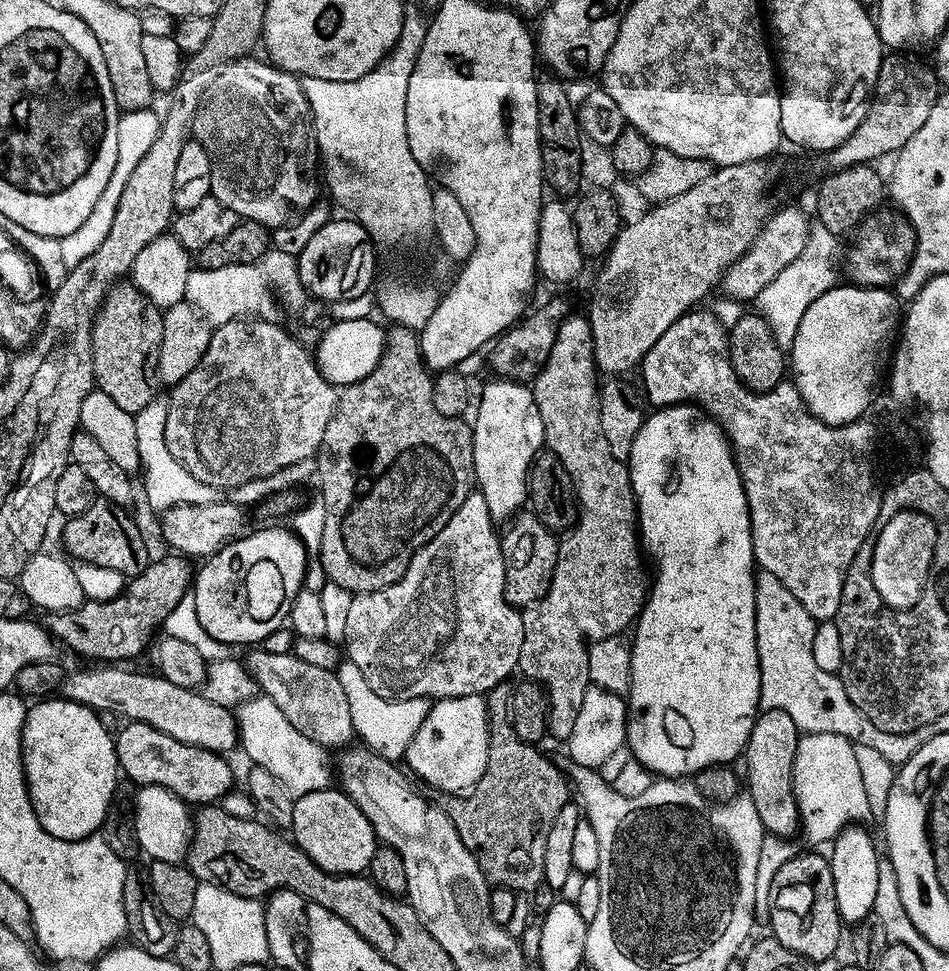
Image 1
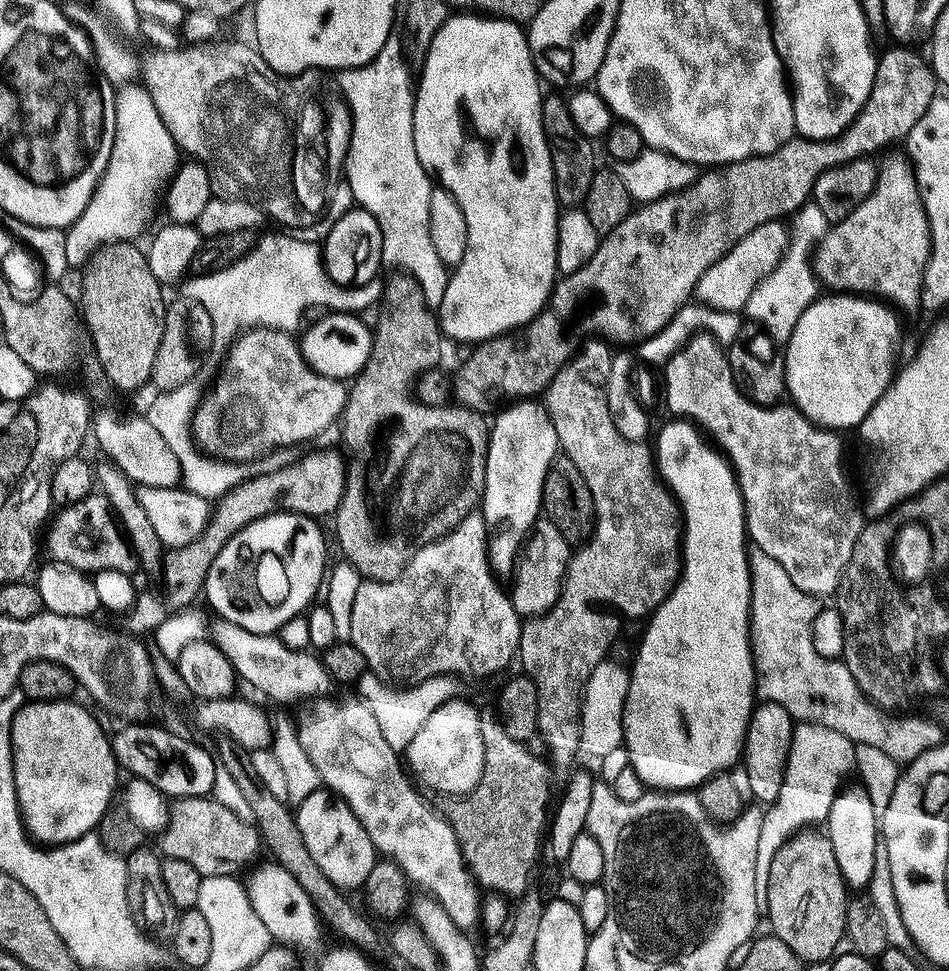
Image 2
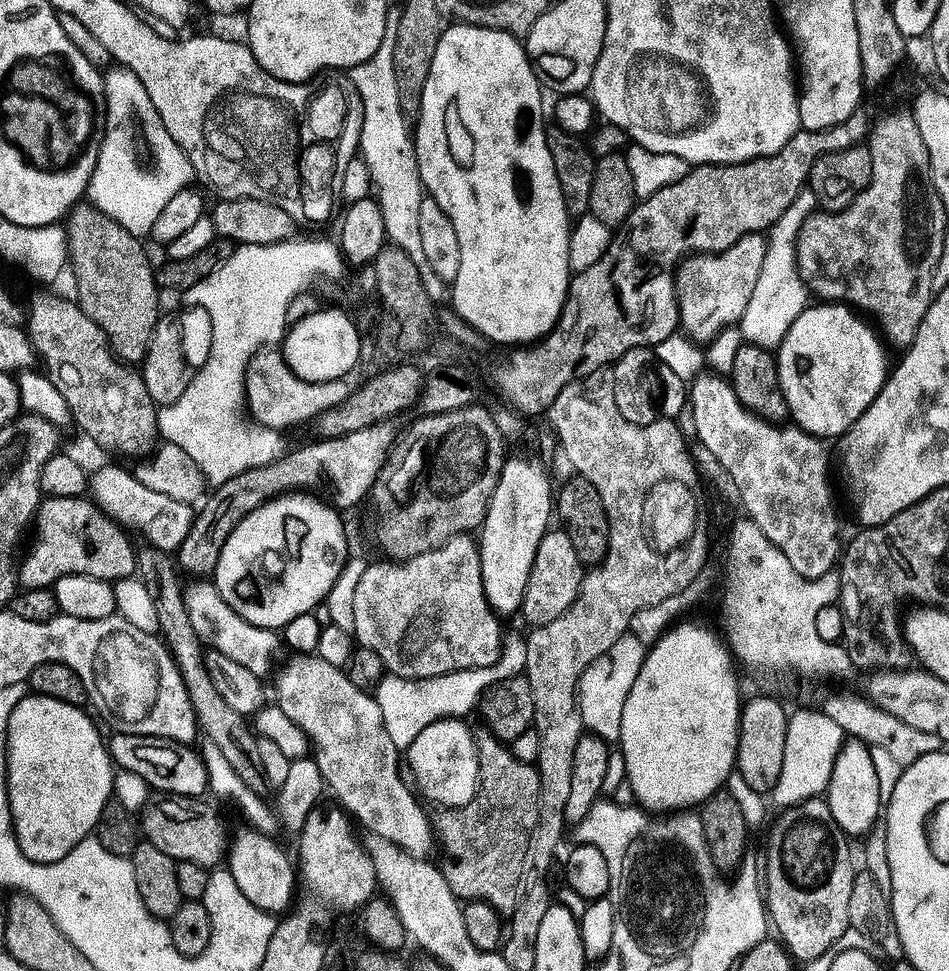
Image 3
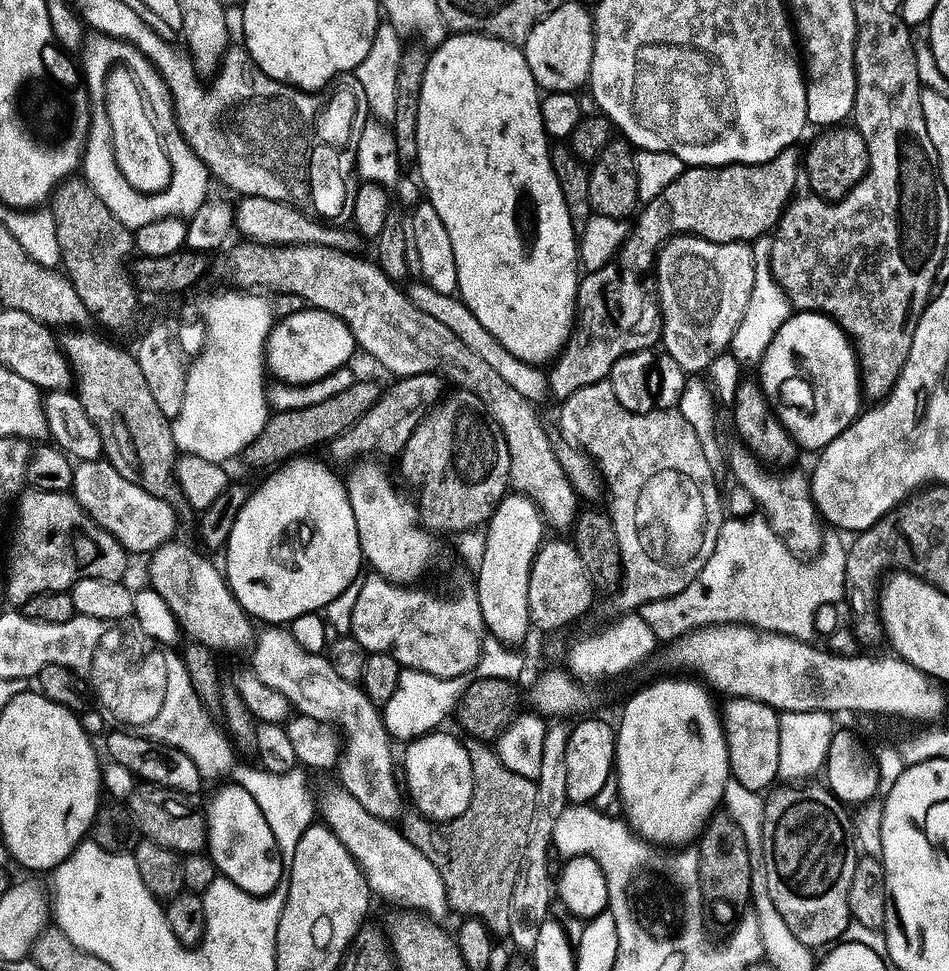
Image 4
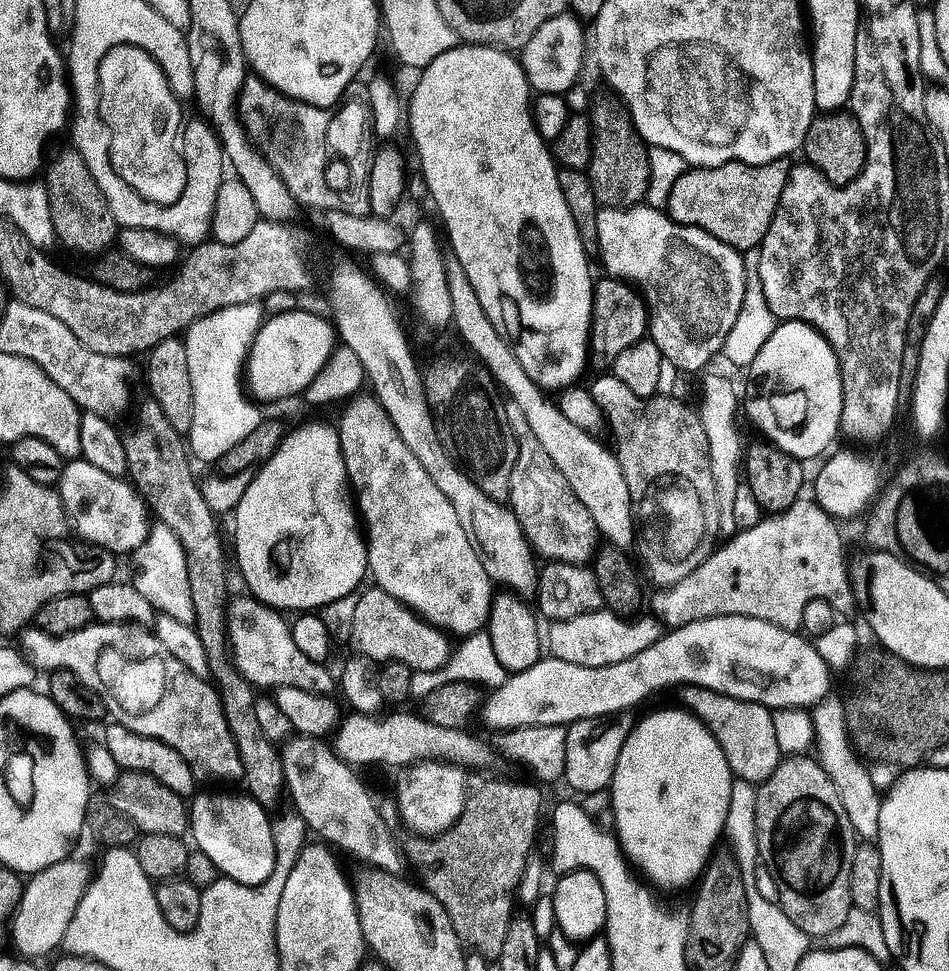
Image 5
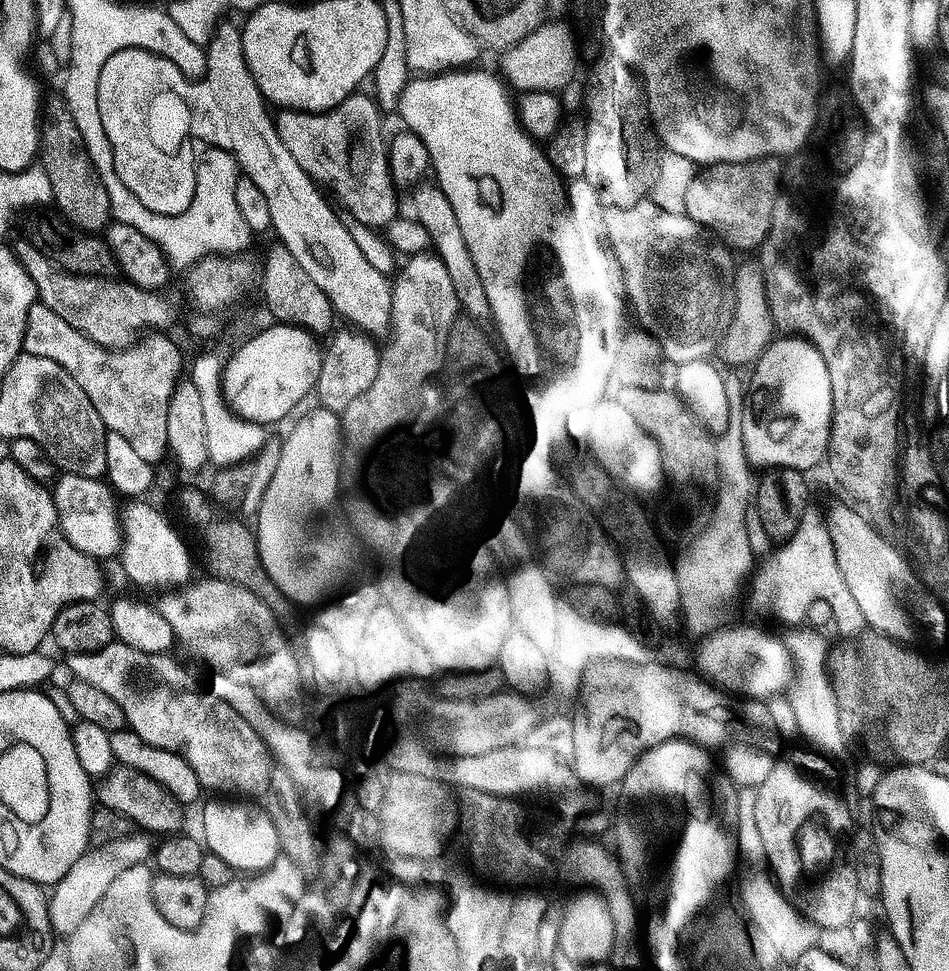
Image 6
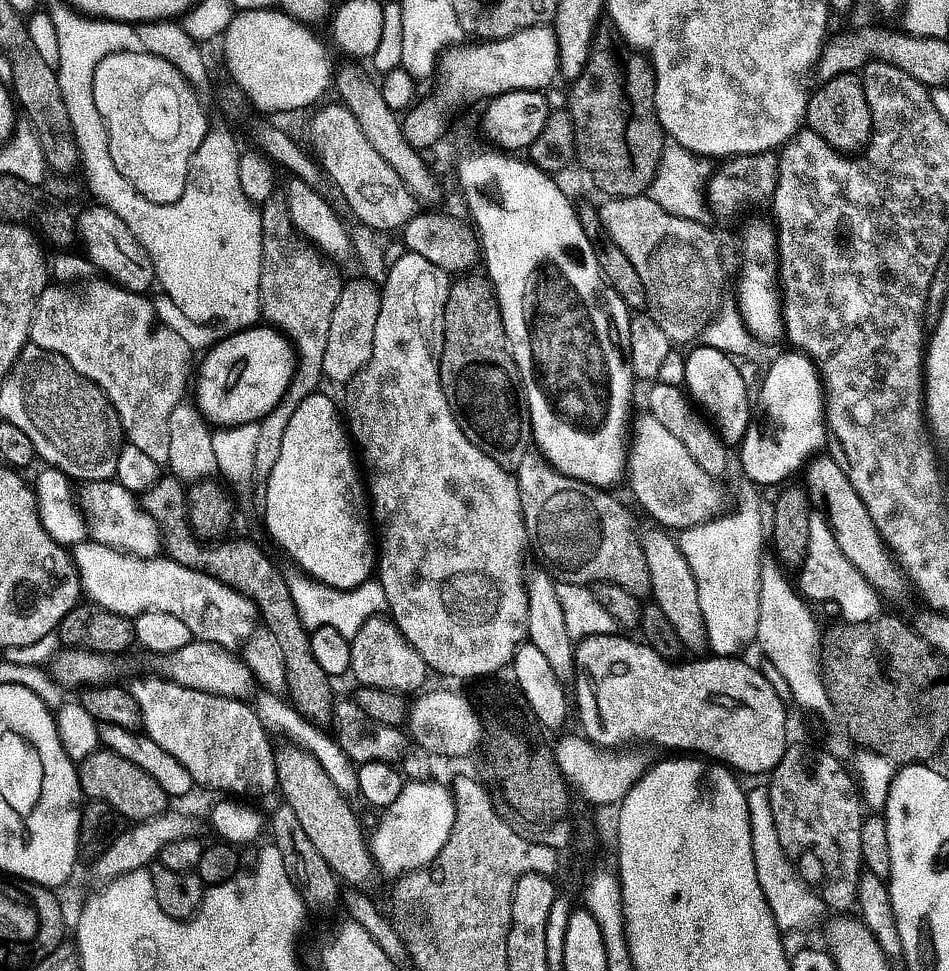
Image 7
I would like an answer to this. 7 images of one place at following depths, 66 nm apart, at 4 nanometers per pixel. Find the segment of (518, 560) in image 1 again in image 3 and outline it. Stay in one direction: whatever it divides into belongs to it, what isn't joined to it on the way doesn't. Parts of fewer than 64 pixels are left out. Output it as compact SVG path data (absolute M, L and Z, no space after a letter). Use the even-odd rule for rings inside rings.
M562 530L549 531L538 546L519 615L524 616L525 622L532 628L550 626L550 622L558 622L558 618L562 618L562 614L566 614L566 610L574 606L585 575L586 568L580 563L574 550L574 542L570 542L570 538Z

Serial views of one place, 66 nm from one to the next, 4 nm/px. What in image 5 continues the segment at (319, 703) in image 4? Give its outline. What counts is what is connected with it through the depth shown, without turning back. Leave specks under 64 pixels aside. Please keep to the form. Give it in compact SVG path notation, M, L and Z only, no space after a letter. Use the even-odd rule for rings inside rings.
M251 598L245 600L233 599L229 603L227 609L228 621L228 638L231 641L231 655L234 657L236 669L240 671L241 675L255 686L257 689L269 688L275 690L277 688L301 688L307 692L314 692L317 694L331 693L332 682L334 686L334 676L327 672L325 665L318 661L311 661L300 650L294 640L292 633L293 625L286 622L285 617L277 612L275 608L267 608L265 604Z

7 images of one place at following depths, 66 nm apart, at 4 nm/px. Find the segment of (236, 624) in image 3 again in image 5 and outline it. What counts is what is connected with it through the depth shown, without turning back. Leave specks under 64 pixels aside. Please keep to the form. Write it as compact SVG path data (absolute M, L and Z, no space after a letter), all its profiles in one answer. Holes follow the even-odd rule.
M163 526L153 527L146 542L134 554L136 577L134 583L138 594L150 602L157 613L174 618L174 622L195 625L194 600L191 597L190 575L187 569L186 552L174 531Z

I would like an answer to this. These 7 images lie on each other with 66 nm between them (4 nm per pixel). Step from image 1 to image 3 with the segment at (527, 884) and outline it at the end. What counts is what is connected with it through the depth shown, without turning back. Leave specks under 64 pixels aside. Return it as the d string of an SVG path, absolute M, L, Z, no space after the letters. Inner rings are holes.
M488 727L475 729L477 756L480 759L480 779L476 796L464 808L444 808L431 813L435 839L444 847L448 861L442 871L450 890L461 902L484 901L501 917L511 917L518 903L518 878L522 878L522 865L526 863L526 850L538 822L540 809L540 773L533 765L519 761L511 747L497 738Z

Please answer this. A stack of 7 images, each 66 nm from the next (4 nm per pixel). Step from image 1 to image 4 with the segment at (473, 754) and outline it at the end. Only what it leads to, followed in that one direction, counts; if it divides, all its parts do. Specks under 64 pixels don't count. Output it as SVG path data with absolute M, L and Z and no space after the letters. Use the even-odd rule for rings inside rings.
M447 732L429 733L419 740L413 741L406 758L402 760L402 770L406 772L404 784L409 799L423 815L436 822L457 820L466 810L470 810L470 802L474 794L473 762L468 747L446 734Z

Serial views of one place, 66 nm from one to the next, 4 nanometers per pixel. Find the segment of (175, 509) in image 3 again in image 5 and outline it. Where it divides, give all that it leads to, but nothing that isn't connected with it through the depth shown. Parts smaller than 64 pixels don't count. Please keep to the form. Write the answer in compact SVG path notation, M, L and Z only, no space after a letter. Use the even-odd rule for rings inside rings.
M86 459L65 463L58 491L77 536L113 552L117 558L131 557L152 533L154 524L148 521L150 508L140 492L127 479L106 474Z

